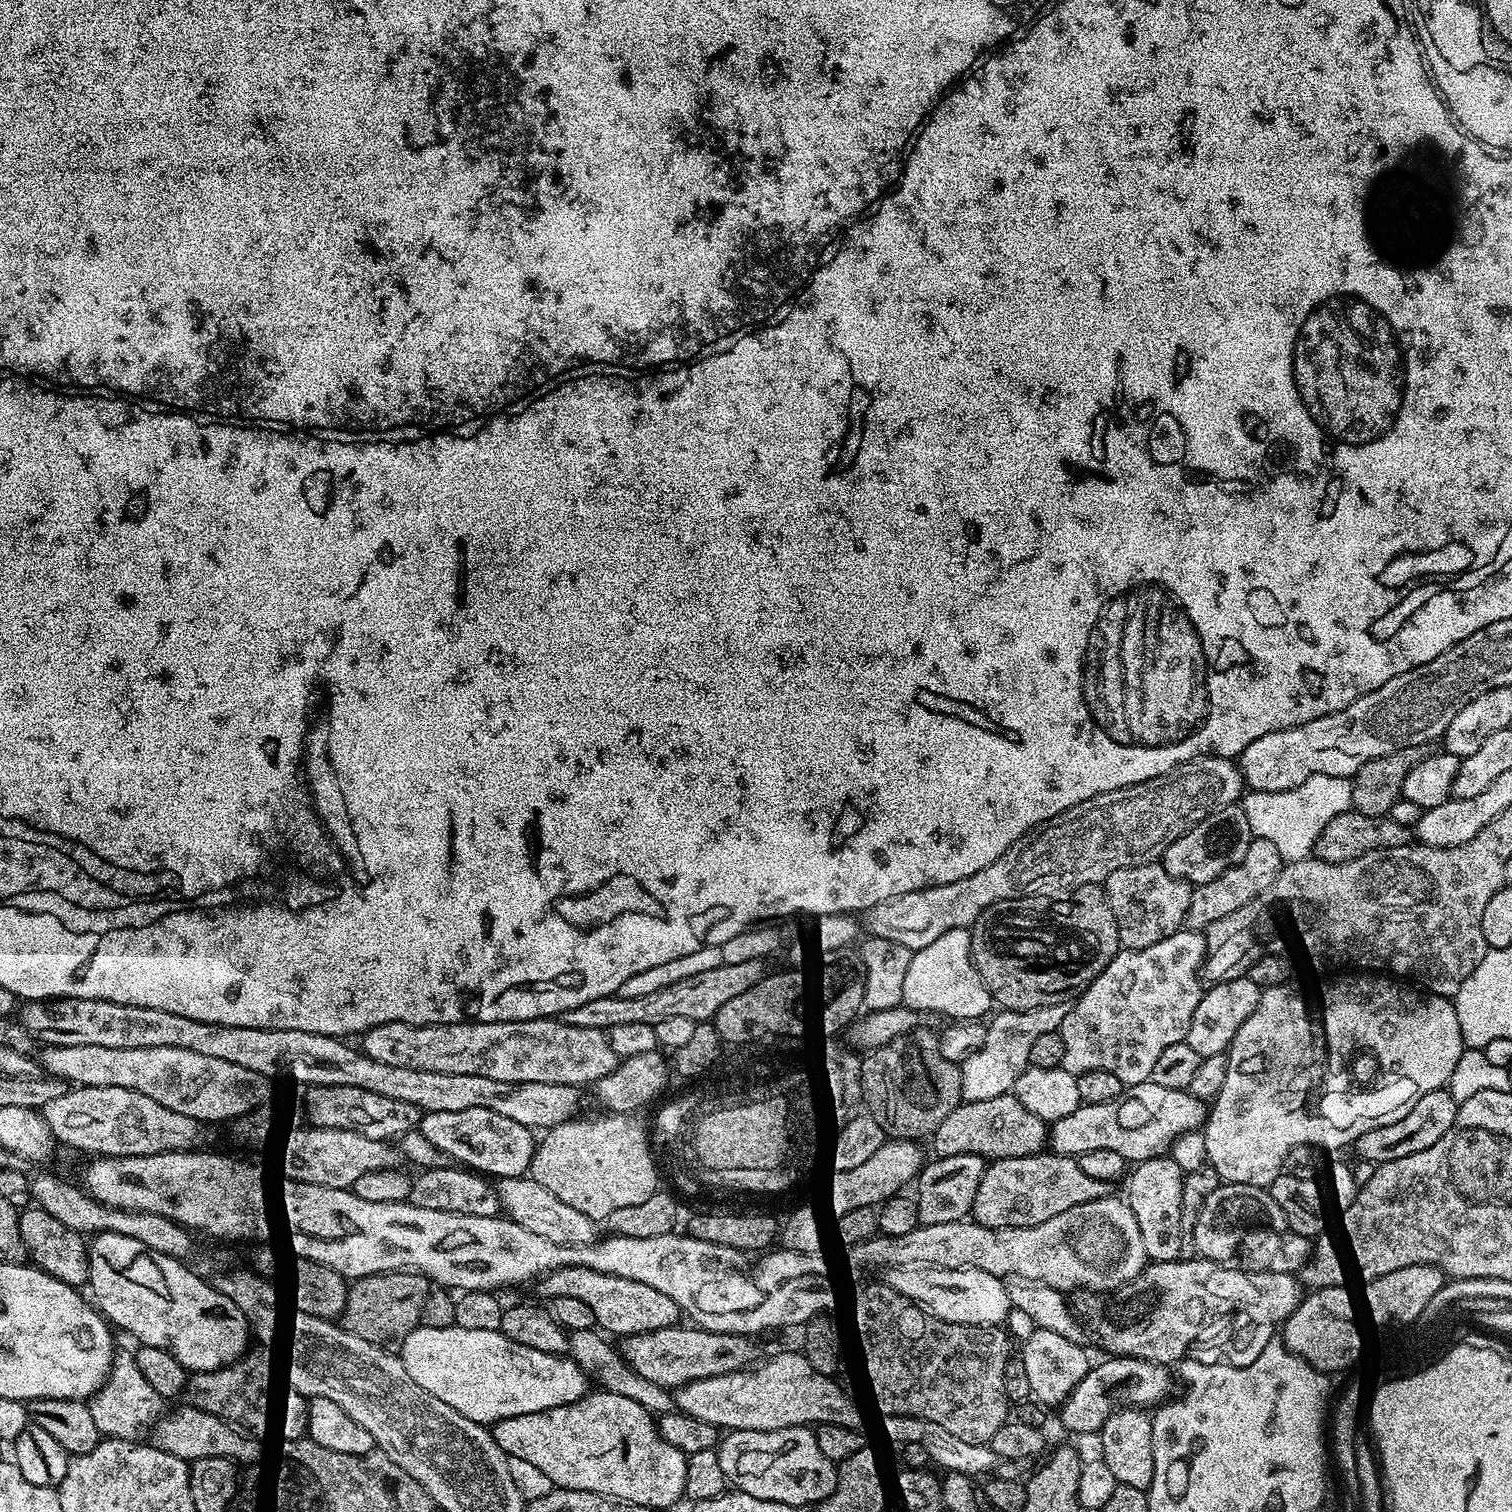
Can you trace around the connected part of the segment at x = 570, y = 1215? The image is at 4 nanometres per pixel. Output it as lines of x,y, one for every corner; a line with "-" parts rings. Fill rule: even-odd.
502,1176
495,1181
496,1193
500,1195
502,1212
507,1219
518,1222
518,1226
526,1226
534,1234
542,1234
542,1238
550,1238
550,1242
558,1242
562,1246
577,1248
587,1244
595,1244
597,1221
592,1220
582,1210
574,1210
574,1206
566,1206
558,1194
554,1194
539,1179
528,1180
523,1176

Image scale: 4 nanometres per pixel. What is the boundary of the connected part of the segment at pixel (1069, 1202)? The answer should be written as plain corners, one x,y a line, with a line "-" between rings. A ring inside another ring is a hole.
1045,1150
1028,1157
991,1161
978,1182
978,1190
974,1190
970,1216
975,1223
991,1228
1042,1226
1042,1222
1054,1218
1054,1214
1062,1214
1062,1210
1070,1210
1070,1206
1092,1202
1109,1195
1109,1192
1109,1181
1082,1174
1077,1157
1058,1156

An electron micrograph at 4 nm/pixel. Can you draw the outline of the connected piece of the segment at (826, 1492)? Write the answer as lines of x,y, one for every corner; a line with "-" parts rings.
740,1430
740,1435
733,1436
729,1431
728,1443
719,1441
718,1447
715,1449
717,1460
720,1463
721,1470
725,1474
727,1483
731,1485
737,1492
745,1492
754,1498
762,1498
763,1500
773,1500
774,1502
782,1502
804,1506
804,1504
815,1505
817,1502
825,1501
837,1487
837,1471
830,1470
831,1461
821,1453
814,1458
798,1458
798,1480
784,1480
782,1472
780,1472
780,1464
784,1464
782,1460
778,1460
776,1464
768,1466
768,1470
752,1470
754,1466
754,1452
752,1452
752,1438
754,1438
754,1430

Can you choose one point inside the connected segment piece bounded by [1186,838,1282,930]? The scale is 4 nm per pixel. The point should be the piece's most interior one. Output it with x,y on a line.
1210,902

